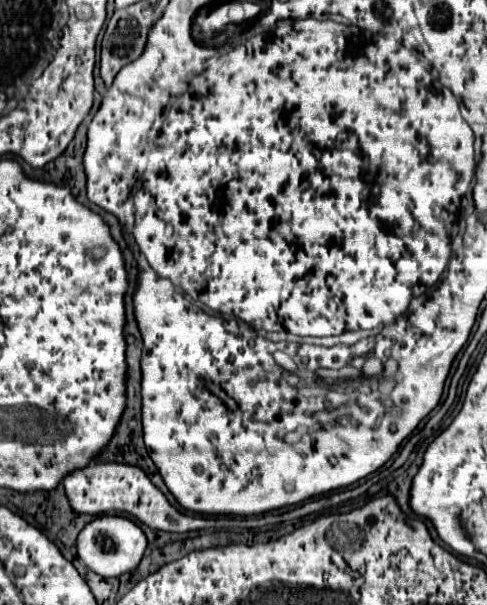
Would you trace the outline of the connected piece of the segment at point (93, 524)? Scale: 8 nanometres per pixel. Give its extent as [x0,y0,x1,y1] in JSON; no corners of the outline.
[77,516,147,578]

